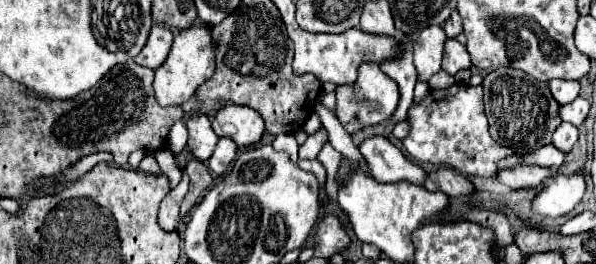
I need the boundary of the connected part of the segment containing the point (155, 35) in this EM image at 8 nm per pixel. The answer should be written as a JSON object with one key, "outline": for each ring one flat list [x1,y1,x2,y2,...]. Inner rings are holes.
{"outline":[[153,25,145,47,135,57,135,63,143,65,143,67,149,67,149,69,157,69,167,57,169,49,171,49,171,41,173,41,173,35,169,33,167,27]]}

